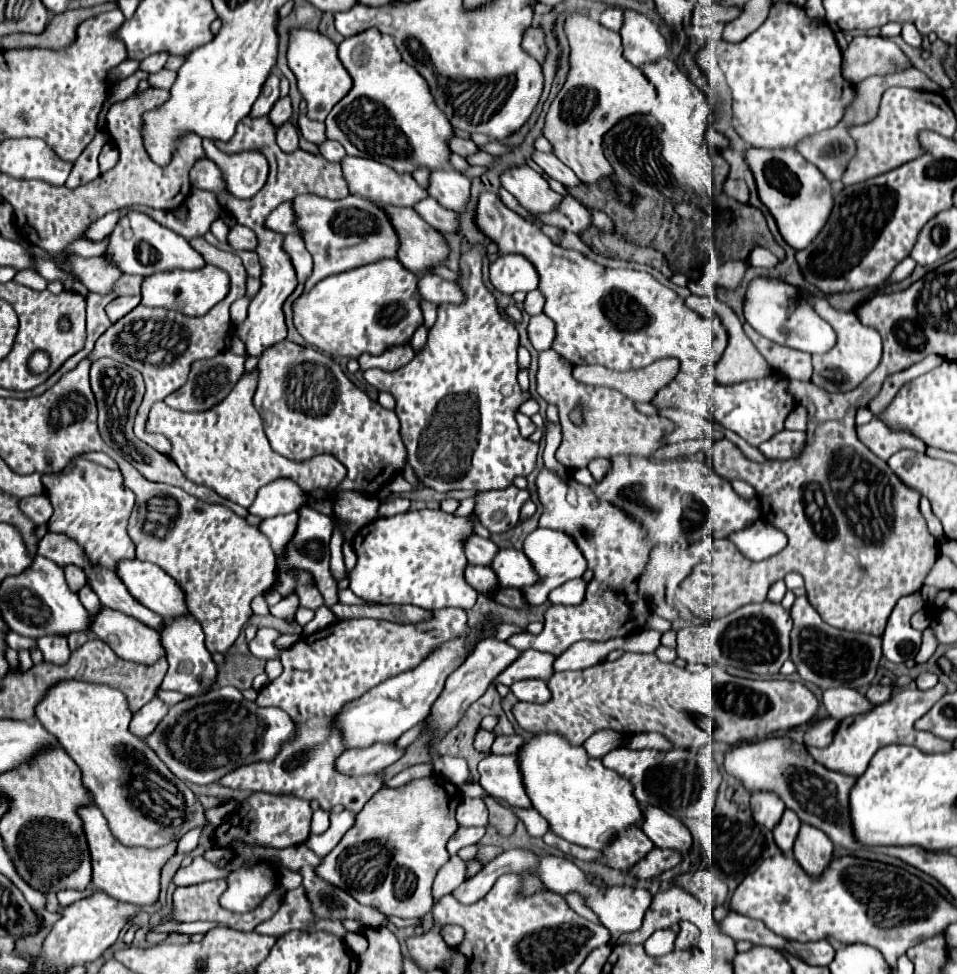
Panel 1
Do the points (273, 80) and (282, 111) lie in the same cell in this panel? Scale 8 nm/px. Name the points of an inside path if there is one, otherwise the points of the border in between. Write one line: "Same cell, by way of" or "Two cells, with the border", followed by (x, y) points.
Two cells, with the border (268, 116), (270, 114), (270, 111), (272, 110), (272, 107), (276, 104), (276, 101), (278, 101), (279, 98), (281, 98)

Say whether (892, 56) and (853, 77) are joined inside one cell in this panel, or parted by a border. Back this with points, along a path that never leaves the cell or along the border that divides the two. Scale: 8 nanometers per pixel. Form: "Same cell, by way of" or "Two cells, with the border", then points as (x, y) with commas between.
Same cell, by way of (872, 66)

